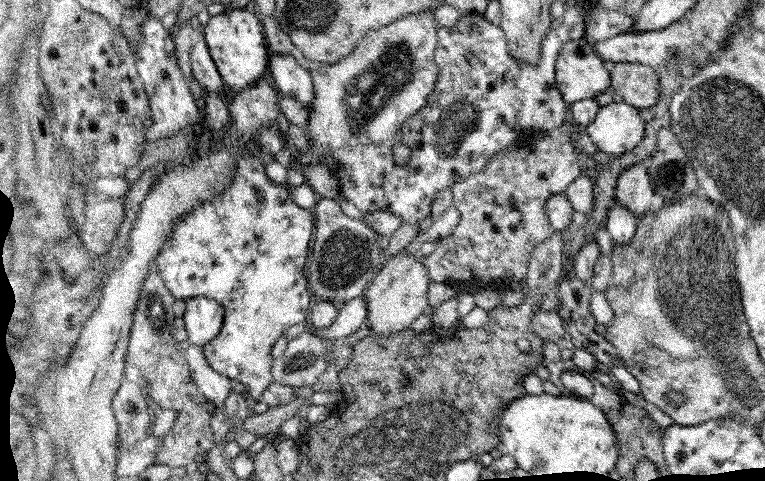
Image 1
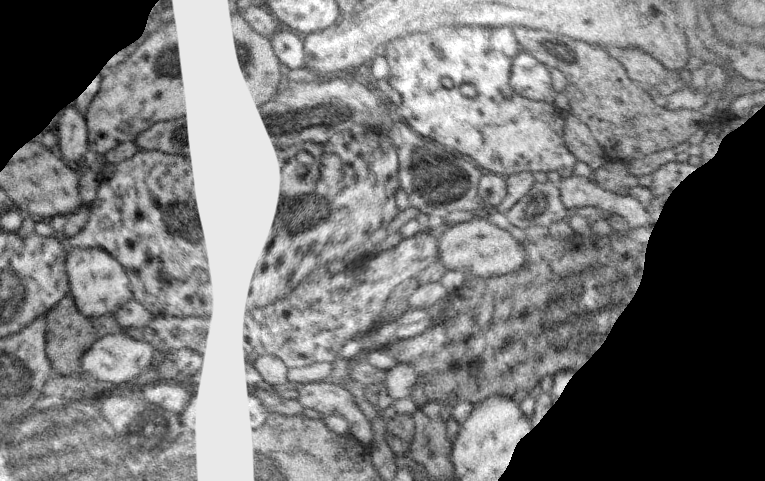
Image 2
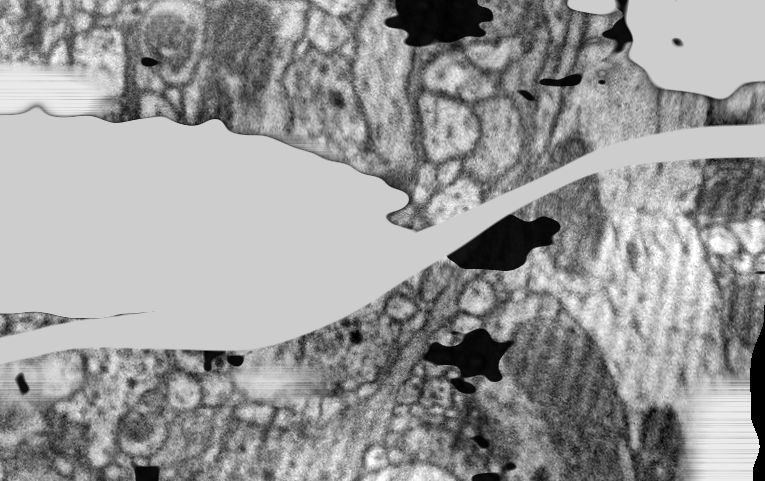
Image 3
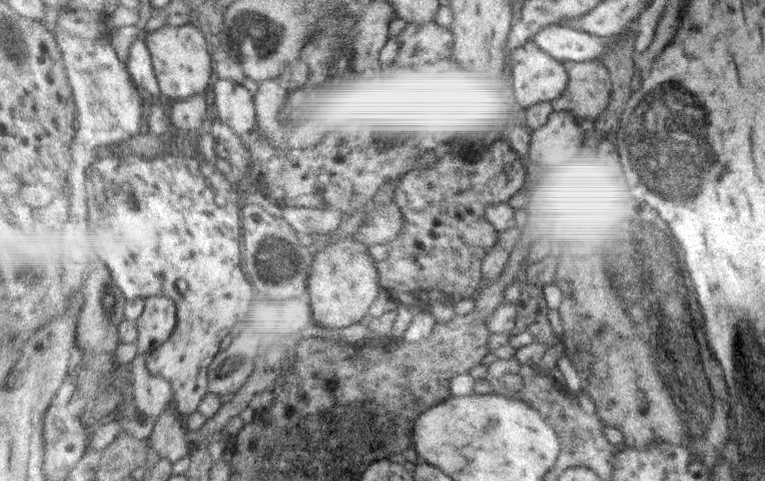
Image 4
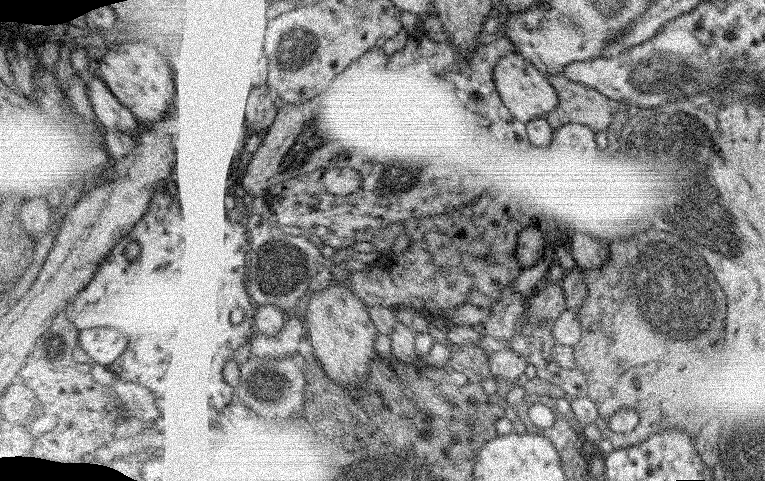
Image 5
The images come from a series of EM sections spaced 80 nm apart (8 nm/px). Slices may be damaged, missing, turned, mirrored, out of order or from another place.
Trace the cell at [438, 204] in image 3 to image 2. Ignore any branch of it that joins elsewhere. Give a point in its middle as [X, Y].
[116, 358]

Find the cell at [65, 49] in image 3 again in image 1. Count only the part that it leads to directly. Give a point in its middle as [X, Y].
[207, 72]

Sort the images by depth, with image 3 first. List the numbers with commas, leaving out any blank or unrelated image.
3, 4, 1, 5, 2

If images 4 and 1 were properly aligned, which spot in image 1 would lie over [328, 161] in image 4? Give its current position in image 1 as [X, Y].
[399, 155]

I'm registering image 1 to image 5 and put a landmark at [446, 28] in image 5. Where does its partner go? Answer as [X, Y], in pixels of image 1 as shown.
[506, 10]

